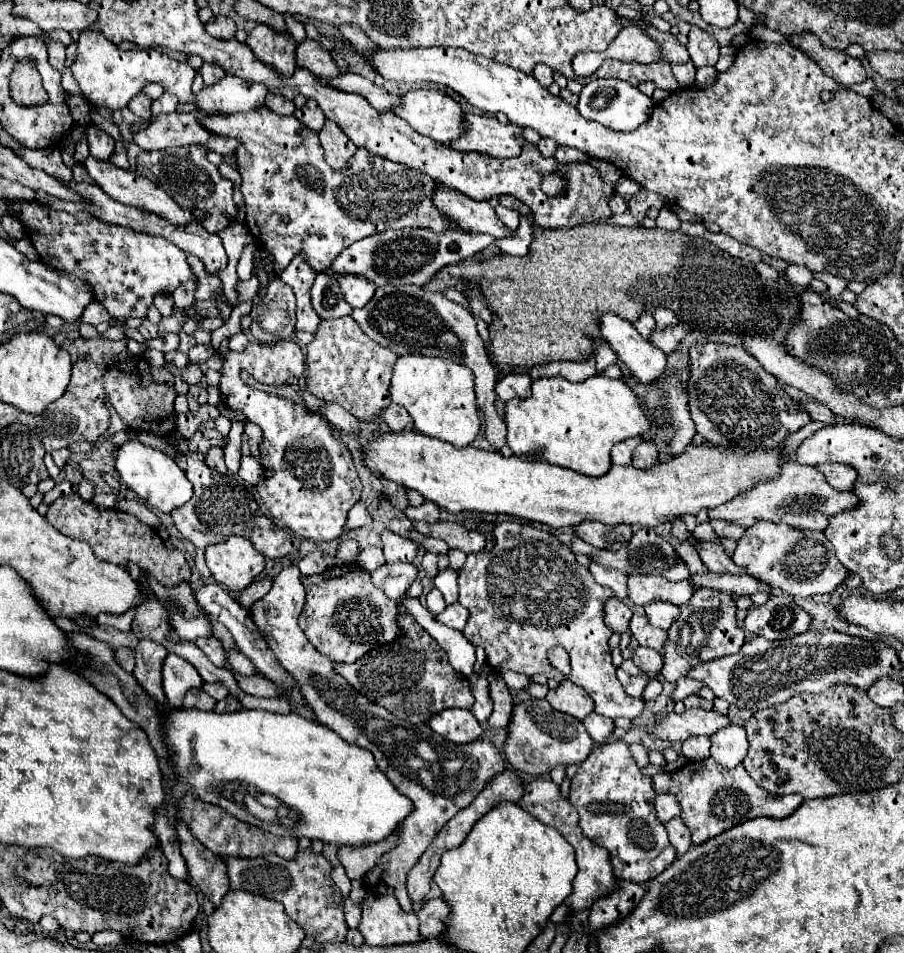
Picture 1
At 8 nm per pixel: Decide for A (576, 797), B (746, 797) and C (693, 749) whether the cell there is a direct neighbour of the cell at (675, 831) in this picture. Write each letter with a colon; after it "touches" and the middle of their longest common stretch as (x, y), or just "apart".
A: touches (669, 842)
B: touches (688, 829)
C: apart

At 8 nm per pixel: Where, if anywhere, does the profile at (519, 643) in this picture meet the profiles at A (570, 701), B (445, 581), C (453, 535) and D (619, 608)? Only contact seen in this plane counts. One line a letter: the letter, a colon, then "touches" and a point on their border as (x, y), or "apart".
A: touches (582, 688)
B: touches (458, 585)
C: touches (475, 552)
D: touches (604, 615)

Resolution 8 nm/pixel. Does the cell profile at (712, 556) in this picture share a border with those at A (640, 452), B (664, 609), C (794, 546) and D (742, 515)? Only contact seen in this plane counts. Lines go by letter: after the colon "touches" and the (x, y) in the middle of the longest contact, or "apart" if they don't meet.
A: apart
B: apart
C: touches (737, 565)
D: apart

